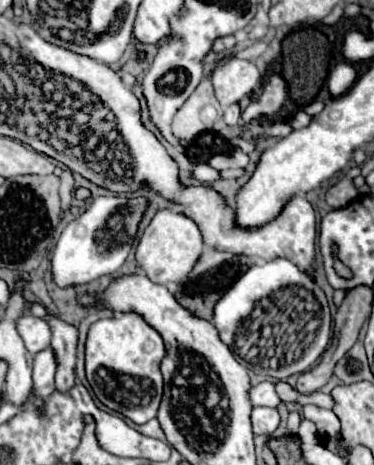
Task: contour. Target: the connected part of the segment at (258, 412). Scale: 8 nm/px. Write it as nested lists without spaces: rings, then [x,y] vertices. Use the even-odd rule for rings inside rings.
[[[254,408],[252,410],[252,428],[254,434],[274,434],[280,424],[280,414],[276,408]]]

